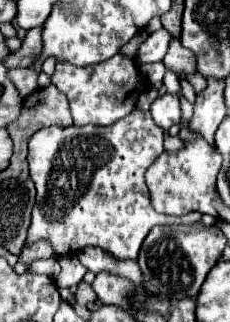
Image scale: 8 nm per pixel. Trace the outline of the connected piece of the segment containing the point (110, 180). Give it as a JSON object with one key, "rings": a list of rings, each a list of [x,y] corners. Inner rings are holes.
{"rings":[[[136,109],[124,121],[118,121],[110,127],[96,127],[96,125],[84,125],[84,127],[46,127],[40,129],[28,149],[28,163],[30,163],[30,177],[36,185],[36,205],[32,211],[32,225],[28,229],[26,243],[36,243],[38,239],[48,239],[56,251],[56,255],[76,253],[84,247],[100,247],[106,253],[110,253],[114,259],[138,259],[138,251],[142,241],[146,239],[148,231],[156,225],[192,225],[202,215],[190,213],[184,217],[174,215],[160,215],[152,209],[144,173],[148,165],[160,155],[164,131],[152,121],[152,115],[148,111]]]}

